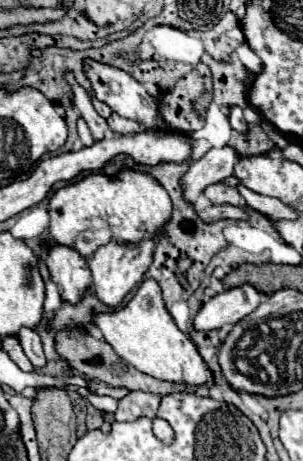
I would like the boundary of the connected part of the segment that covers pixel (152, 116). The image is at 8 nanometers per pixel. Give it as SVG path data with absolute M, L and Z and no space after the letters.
M93 60L85 62L85 74L91 80L91 86L95 90L95 98L97 100L105 102L113 112L117 112L123 118L139 122L145 128L157 128L157 124L161 122L159 104L153 98L153 94L143 84L139 84L133 76L129 76L127 72L123 72L119 68L113 68L113 66L107 66L107 64L99 64L99 62L93 62Z

